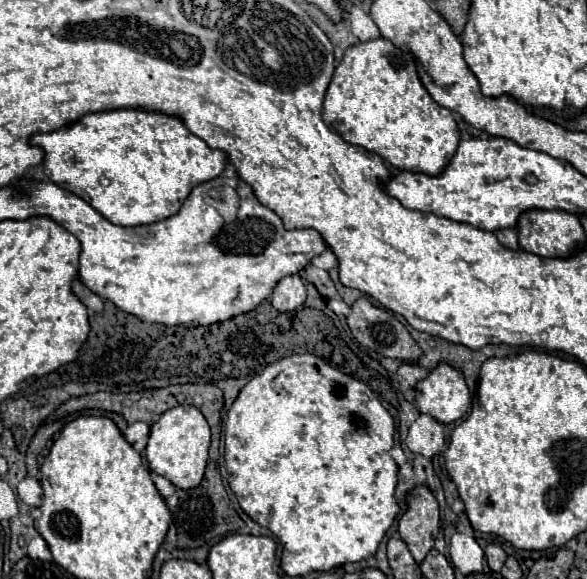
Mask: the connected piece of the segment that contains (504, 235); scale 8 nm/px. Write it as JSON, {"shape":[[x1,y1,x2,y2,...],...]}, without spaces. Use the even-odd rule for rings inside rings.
{"shape":[[502,228,502,230,496,230,494,234,496,234,496,238,500,240,502,246,506,246,506,248,510,248,510,250,520,248,520,246,518,246,518,238,516,238,516,230,514,230,514,228]]}

